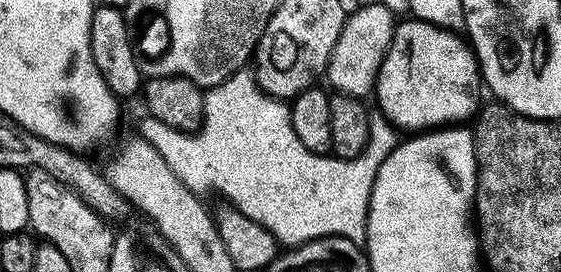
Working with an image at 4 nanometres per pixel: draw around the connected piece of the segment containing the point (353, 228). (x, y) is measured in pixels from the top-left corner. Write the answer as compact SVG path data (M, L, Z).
M250 71L233 73L224 83L214 85L211 89L205 90L201 126L189 133L181 133L179 129L168 127L149 115L143 116L143 118L140 136L148 143L152 143L152 147L156 147L156 151L160 151L160 155L164 155L164 163L168 163L168 167L172 167L172 171L176 171L180 183L184 183L193 193L199 195L207 195L206 193L214 192L219 193L222 197L227 197L225 200L231 206L240 210L248 219L262 224L279 243L286 247L297 247L305 243L305 241L315 241L318 237L343 237L344 239L352 239L359 243L365 242L368 211L370 210L370 196L372 195L372 187L376 183L376 175L380 171L384 159L388 159L388 155L392 155L392 151L400 144L400 133L399 130L394 128L394 124L387 117L374 115L370 118L368 143L364 147L362 154L358 157L353 157L351 161L343 157L308 151L308 147L304 147L304 143L300 143L300 139L296 136L296 131L292 127L289 104L285 100L267 95L258 85L253 72Z

